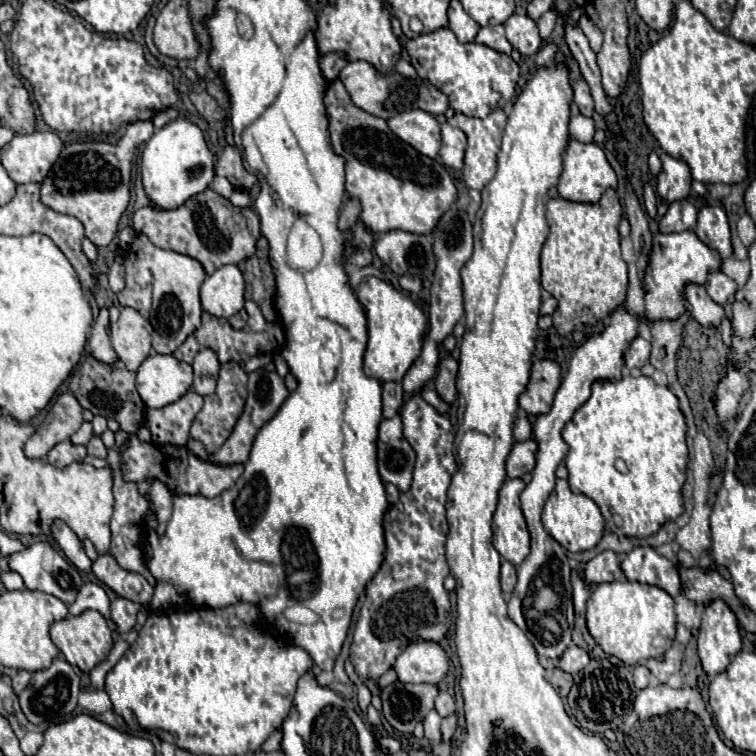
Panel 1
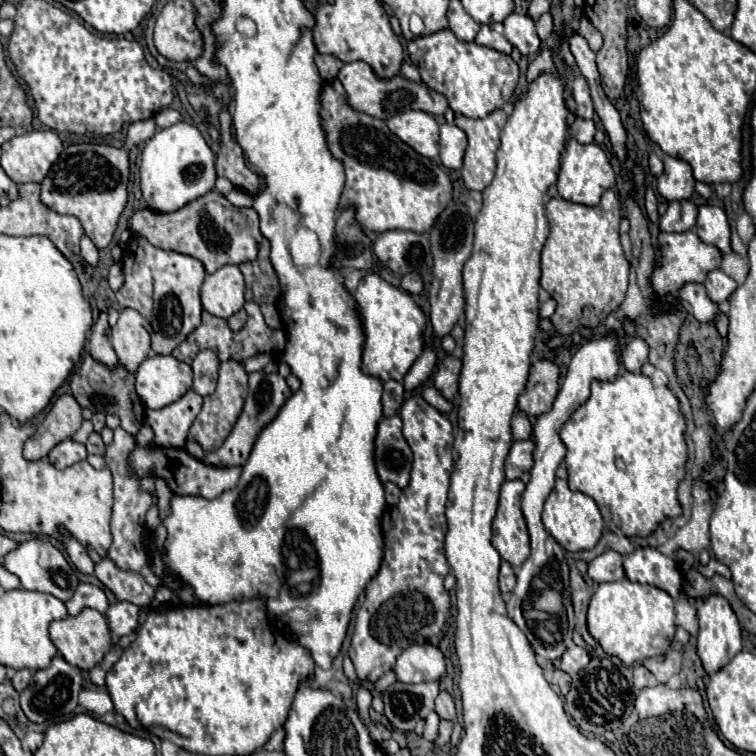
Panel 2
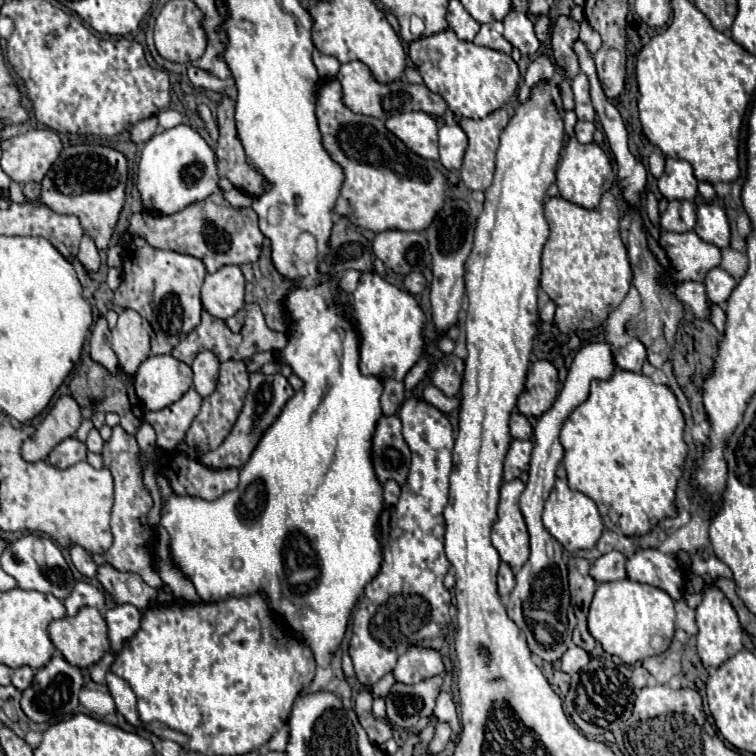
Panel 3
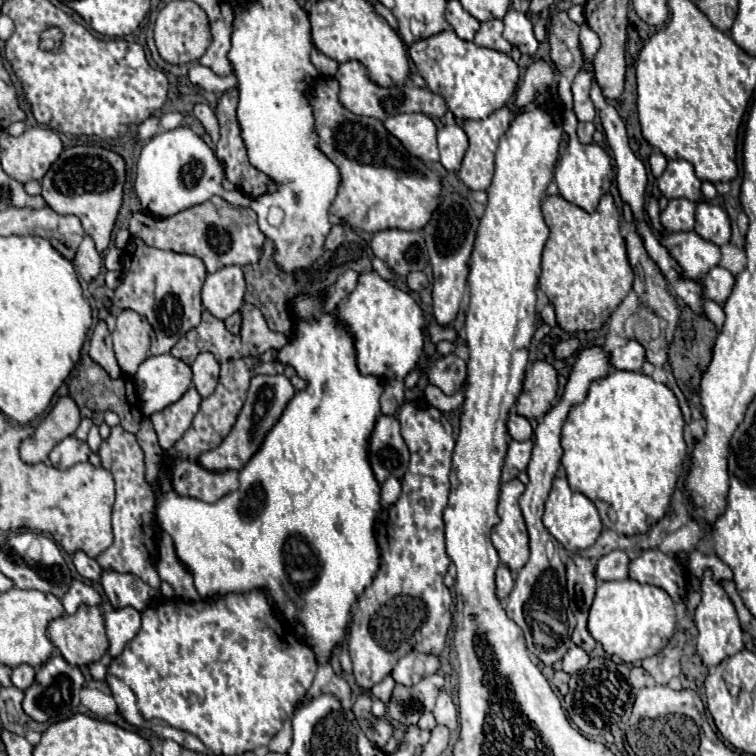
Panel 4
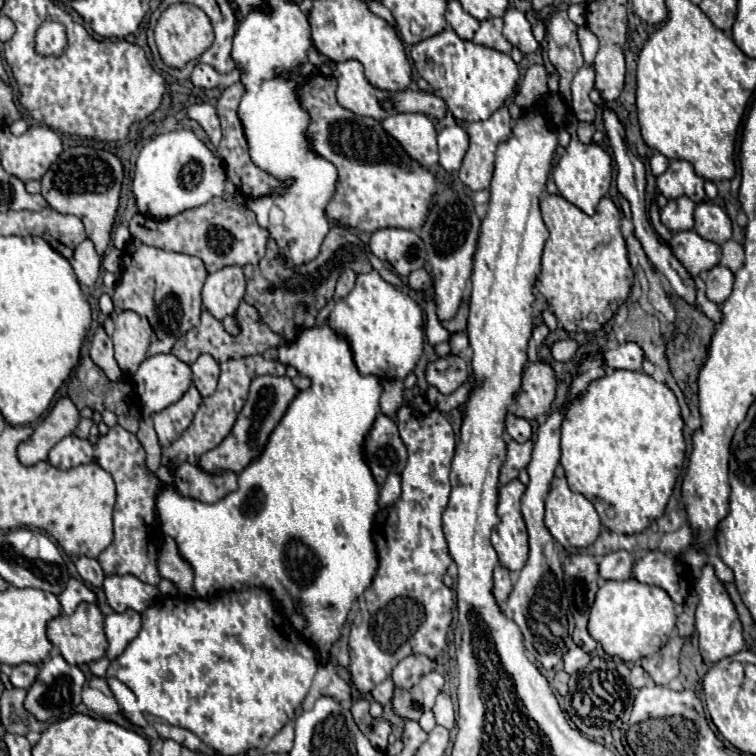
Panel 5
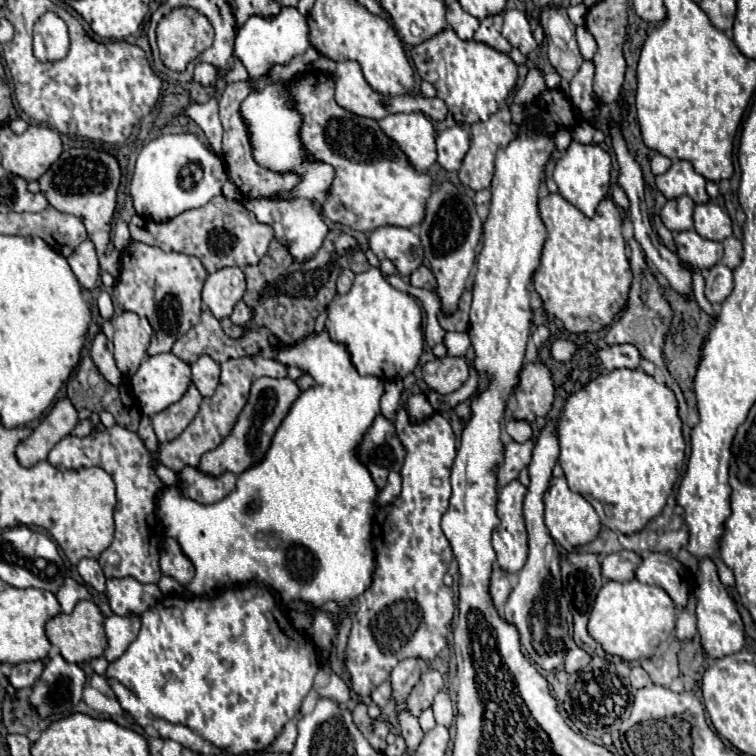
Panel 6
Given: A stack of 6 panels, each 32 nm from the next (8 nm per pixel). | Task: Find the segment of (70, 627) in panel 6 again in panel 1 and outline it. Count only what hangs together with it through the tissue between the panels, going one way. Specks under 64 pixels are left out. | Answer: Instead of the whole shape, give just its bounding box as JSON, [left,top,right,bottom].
[50,610,114,672]

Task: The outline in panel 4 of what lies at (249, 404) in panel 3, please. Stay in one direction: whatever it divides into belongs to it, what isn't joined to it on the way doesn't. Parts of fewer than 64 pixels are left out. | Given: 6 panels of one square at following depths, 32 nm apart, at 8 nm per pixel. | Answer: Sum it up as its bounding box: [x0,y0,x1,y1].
[198,374,296,472]

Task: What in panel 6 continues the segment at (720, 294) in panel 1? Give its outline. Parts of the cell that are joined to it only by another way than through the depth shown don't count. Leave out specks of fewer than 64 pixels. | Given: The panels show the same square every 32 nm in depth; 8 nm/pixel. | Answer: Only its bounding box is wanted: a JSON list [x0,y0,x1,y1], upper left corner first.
[704,264,732,306]

